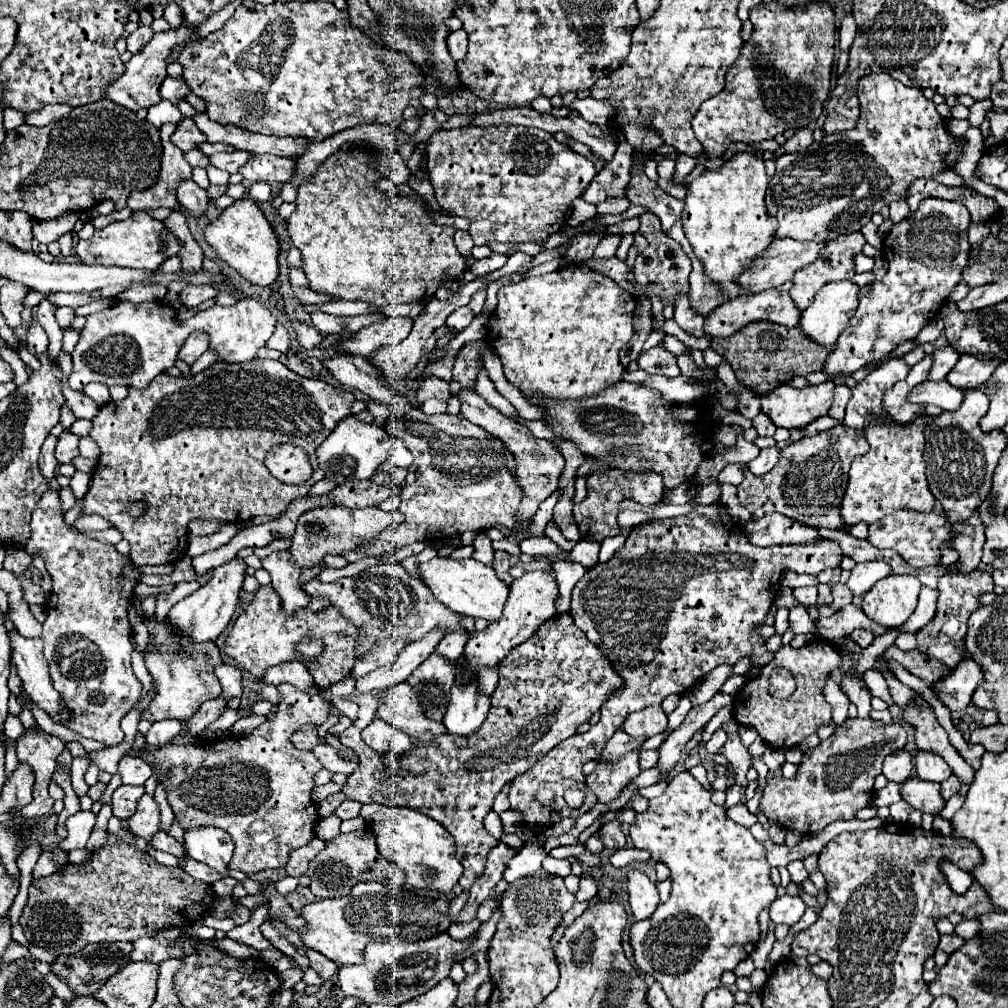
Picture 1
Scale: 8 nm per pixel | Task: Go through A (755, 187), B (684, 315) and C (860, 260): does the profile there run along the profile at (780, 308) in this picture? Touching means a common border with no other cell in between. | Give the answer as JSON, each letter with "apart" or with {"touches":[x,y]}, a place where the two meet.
{"A":{"touches":[735,297]},"B":{"touches":[703,327]},"C":"apart"}

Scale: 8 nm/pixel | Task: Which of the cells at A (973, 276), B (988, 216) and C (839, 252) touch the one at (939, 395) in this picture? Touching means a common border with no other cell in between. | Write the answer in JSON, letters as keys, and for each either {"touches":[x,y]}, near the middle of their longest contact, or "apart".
{"A":"apart","B":"apart","C":"apart"}

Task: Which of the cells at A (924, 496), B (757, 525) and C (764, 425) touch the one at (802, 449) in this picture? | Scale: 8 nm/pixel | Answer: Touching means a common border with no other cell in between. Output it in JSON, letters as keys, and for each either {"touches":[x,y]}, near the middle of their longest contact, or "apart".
{"A":{"touches":[850,465]},"B":{"touches":[795,520]},"C":"apart"}

